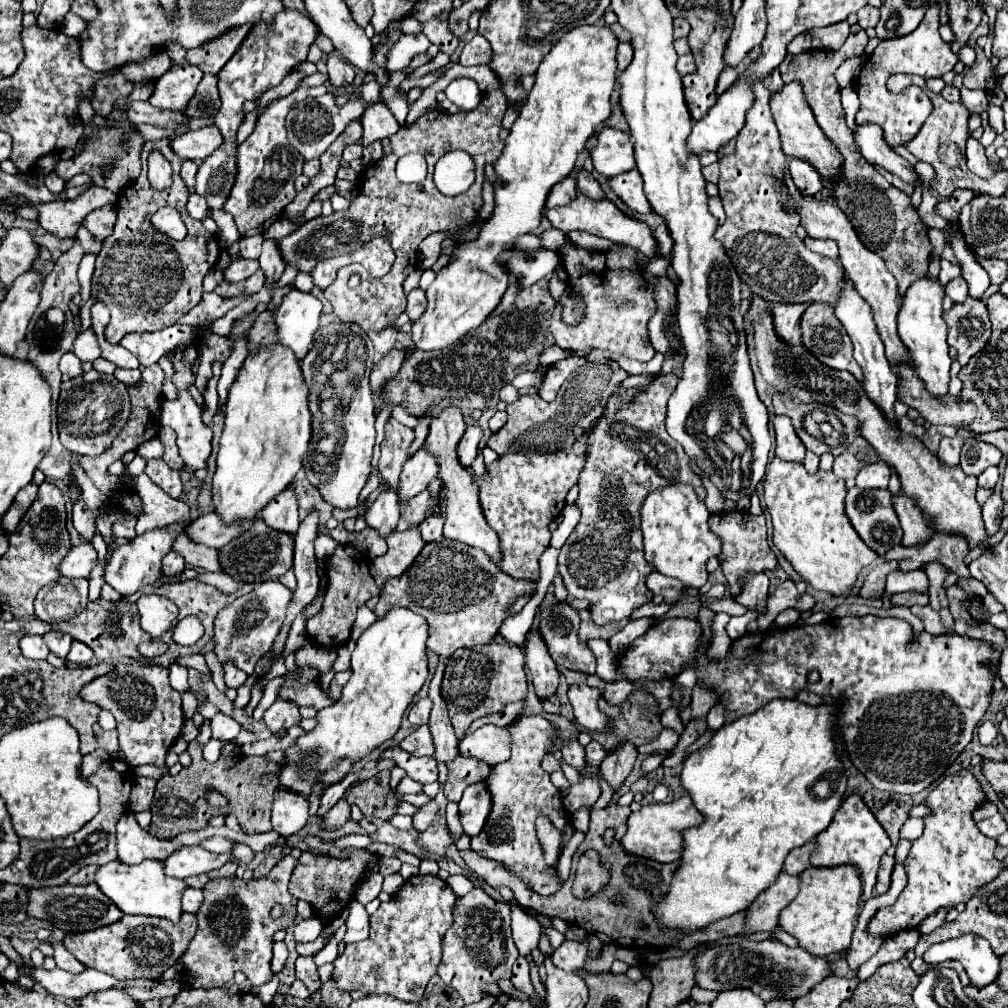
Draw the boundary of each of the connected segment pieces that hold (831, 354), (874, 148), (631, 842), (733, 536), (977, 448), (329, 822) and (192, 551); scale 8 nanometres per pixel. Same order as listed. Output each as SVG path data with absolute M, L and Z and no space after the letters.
M810 304L802 316L802 342L826 366L852 372L860 382L864 380L862 368L852 356L852 342L844 326L836 320L832 306Z
M856 124L854 130L854 142L860 150L860 154L876 166L882 166L884 170L898 174L904 182L914 184L918 174L914 172L912 164L902 158L900 154L896 154L886 142L884 142L884 134L882 128L878 124Z
M682 796L670 804L648 804L642 806L638 812L630 814L628 832L622 838L622 846L628 852L644 858L652 858L658 862L674 862L680 860L682 856L682 846L684 846L682 832L692 826L698 826L700 820L704 820L704 816L696 810L690 796Z
M740 510L714 514L712 516L712 532L716 532L722 538L722 554L718 560L722 564L722 572L726 576L726 582L734 596L740 592L742 576L748 570L750 572L774 572L778 568L776 556L768 546L764 516L752 516L750 512L740 512Z
M968 436L962 446L960 468L970 476L978 476L988 466L996 466L1000 460L1002 460L1002 452L996 446L986 444L976 436Z
M340 798L326 814L324 828L340 828L350 818L350 806L346 798Z
M180 532L172 544L172 550L178 552L186 564L194 566L194 568L204 568L208 572L220 572L220 564L218 564L218 550L212 550L204 544L198 544L194 540L190 540L190 536L186 532Z

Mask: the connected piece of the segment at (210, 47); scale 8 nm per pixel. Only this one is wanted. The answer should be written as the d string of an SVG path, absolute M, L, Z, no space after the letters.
M252 24L234 26L228 32L208 40L206 44L188 50L186 62L198 66L202 72L218 74L222 70L222 66L230 60L230 56L236 52L236 48L240 46L240 42L244 40L244 36L248 34L250 28L252 28Z

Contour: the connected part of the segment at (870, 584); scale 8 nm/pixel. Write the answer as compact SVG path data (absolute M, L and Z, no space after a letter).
M896 560L876 564L876 566L870 570L870 574L866 576L864 586L860 588L860 594L858 594L858 596L862 596L862 598L880 598L880 596L884 594L886 576L888 576L892 570L898 570L898 562L896 562Z

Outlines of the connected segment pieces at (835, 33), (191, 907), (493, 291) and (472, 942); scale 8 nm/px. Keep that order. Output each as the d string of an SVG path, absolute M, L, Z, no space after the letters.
M842 22L842 24L832 24L828 28L814 28L810 34L814 38L818 38L824 44L824 48L838 50L846 42L846 38L850 34L850 26L848 26L848 22Z
M186 888L182 894L184 894L184 896L182 896L182 908L184 908L186 912L196 914L196 910L198 910L198 906L200 906L200 900L202 900L202 892L200 892L200 890L194 890L194 888Z
M578 26L572 28L568 36L562 36L558 44L544 56L536 72L536 84L528 94L528 100L522 106L518 120L510 128L506 146L494 164L496 182L492 184L494 186L492 216L480 224L480 234L476 240L464 240L456 244L450 262L440 272L436 272L436 280L426 290L428 298L426 312L418 322L412 324L412 340L418 350L442 350L450 346L452 342L460 340L468 330L478 328L500 304L510 280L508 268L498 262L500 256L504 252L514 250L516 238L530 234L540 226L542 212L546 208L546 198L552 186L564 180L572 172L578 154L586 148L588 138L610 116L610 98L616 82L616 46L618 40L610 32L610 28Z
M474 888L456 904L454 926L448 930L448 938L442 940L442 960L438 964L438 976L456 990L464 1004L480 1002L486 992L484 984L498 984L512 978L512 964L518 958L518 948L510 930L510 904L492 900L482 888Z

